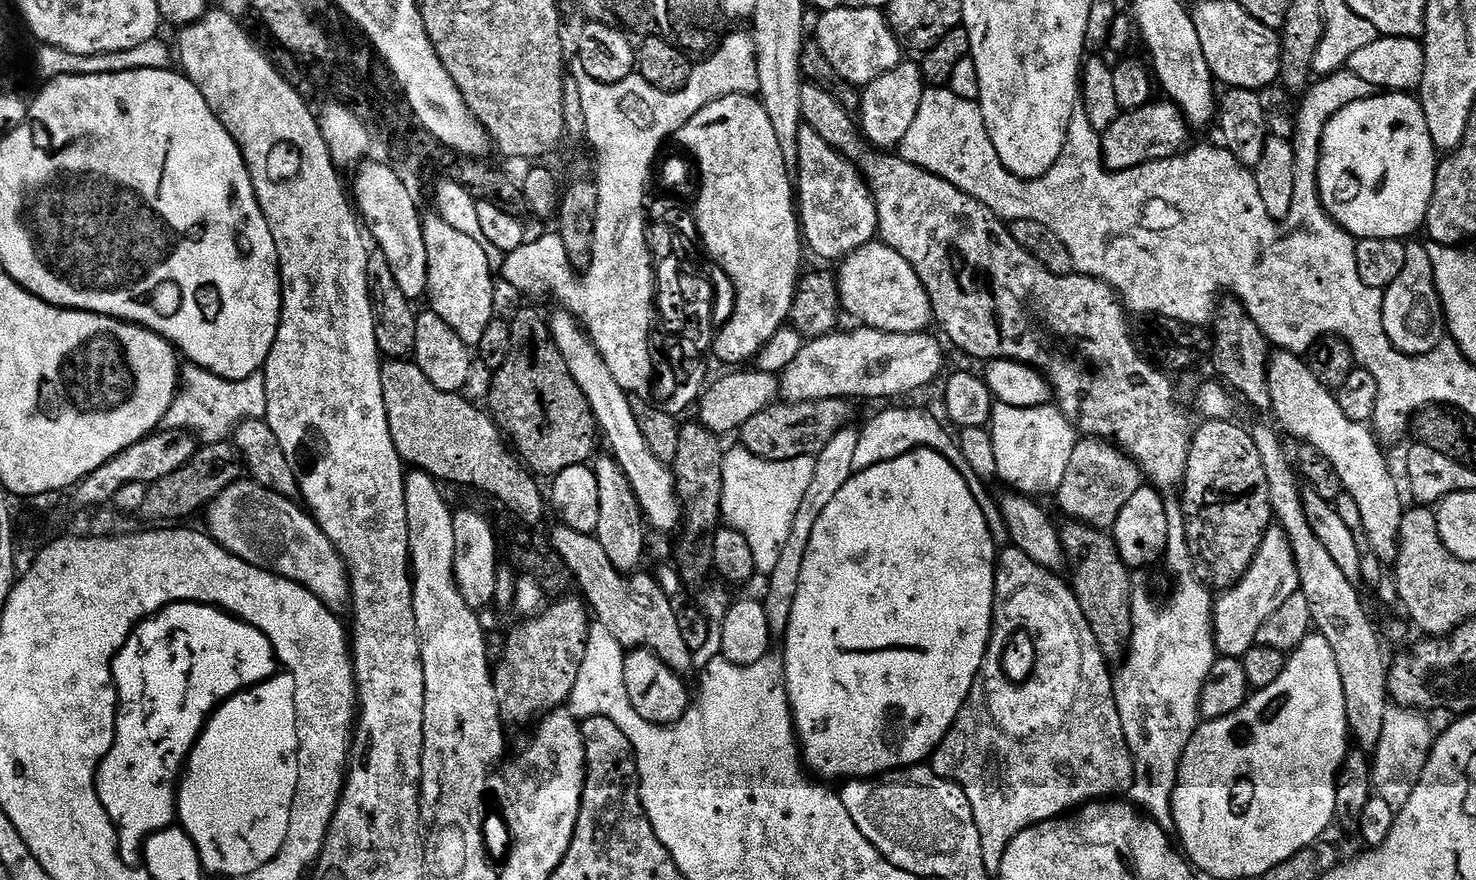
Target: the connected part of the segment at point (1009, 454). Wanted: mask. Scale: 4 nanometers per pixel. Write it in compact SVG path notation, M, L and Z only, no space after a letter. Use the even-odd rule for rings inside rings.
M993 403L990 433L997 463L995 475L1004 479L1011 491L1040 498L1043 492L1052 494L1060 489L1062 478L1066 478L1066 466L1070 466L1070 454L1074 454L1074 446L1078 443L1078 433L1069 420L1061 414L1059 407L1019 409L1018 406Z

